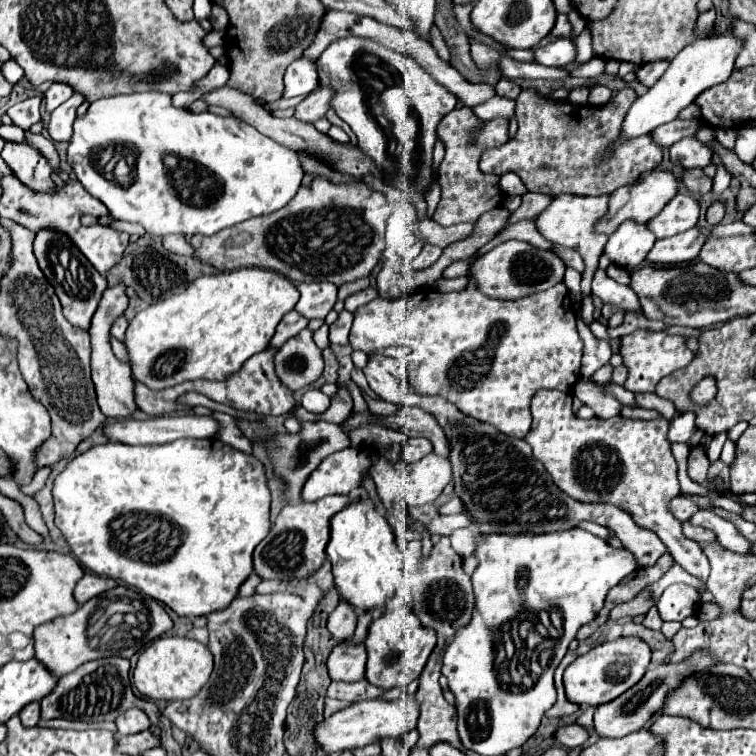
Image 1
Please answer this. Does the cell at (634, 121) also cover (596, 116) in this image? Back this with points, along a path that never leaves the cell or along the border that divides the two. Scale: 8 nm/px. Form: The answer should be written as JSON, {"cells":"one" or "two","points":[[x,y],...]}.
{"cells":"two","points":[[598,161],[600,150],[603,150],[604,146],[609,145],[609,143],[618,138],[620,124],[623,124],[623,119],[629,107],[638,97]]}

